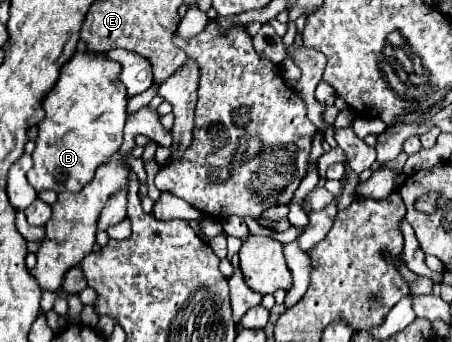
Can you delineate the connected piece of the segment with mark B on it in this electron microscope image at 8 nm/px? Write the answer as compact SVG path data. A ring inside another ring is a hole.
M77 53L73 61L65 63L59 75L57 85L47 93L43 101L45 119L39 123L39 137L35 141L33 151L33 167L27 173L29 185L41 191L55 191L55 193L79 193L87 181L91 181L95 169L107 161L107 157L121 147L123 143L123 127L127 119L127 91L119 79L121 65L107 57L93 57L91 53Z

